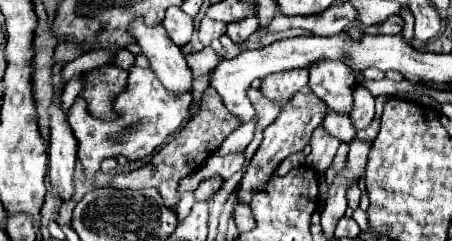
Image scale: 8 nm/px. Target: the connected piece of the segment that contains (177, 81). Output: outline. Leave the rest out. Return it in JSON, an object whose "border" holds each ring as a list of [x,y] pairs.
{"border":[[[137,19],[135,27],[131,27],[131,33],[137,45],[141,47],[143,55],[149,59],[157,79],[171,95],[193,91],[193,85],[191,85],[193,73],[187,67],[187,61],[181,49],[175,47],[171,39],[167,39],[161,23],[155,27],[147,27],[143,19]]]}

